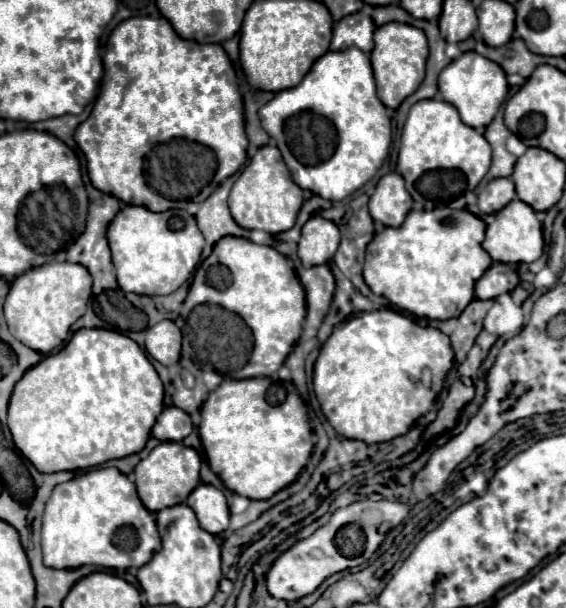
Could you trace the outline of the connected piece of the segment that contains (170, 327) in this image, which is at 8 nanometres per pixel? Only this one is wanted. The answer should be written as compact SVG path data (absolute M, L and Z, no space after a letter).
M162 320L146 330L146 350L162 366L172 366L180 360L180 328L172 320Z

